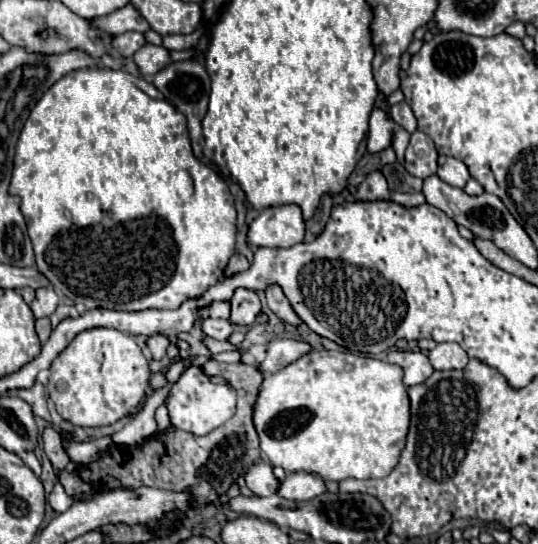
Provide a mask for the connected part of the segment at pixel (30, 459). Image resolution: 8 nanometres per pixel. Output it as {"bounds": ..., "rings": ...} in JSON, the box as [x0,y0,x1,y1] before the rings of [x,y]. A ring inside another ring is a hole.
{"bounds":[18,451,42,477],"rings":[[[20,451],[18,455],[20,455],[20,459],[22,459],[22,461],[24,461],[24,463],[26,463],[26,465],[40,477],[40,473],[42,473],[42,465],[40,465],[40,461],[36,459],[36,455],[30,453],[30,451]]]}

